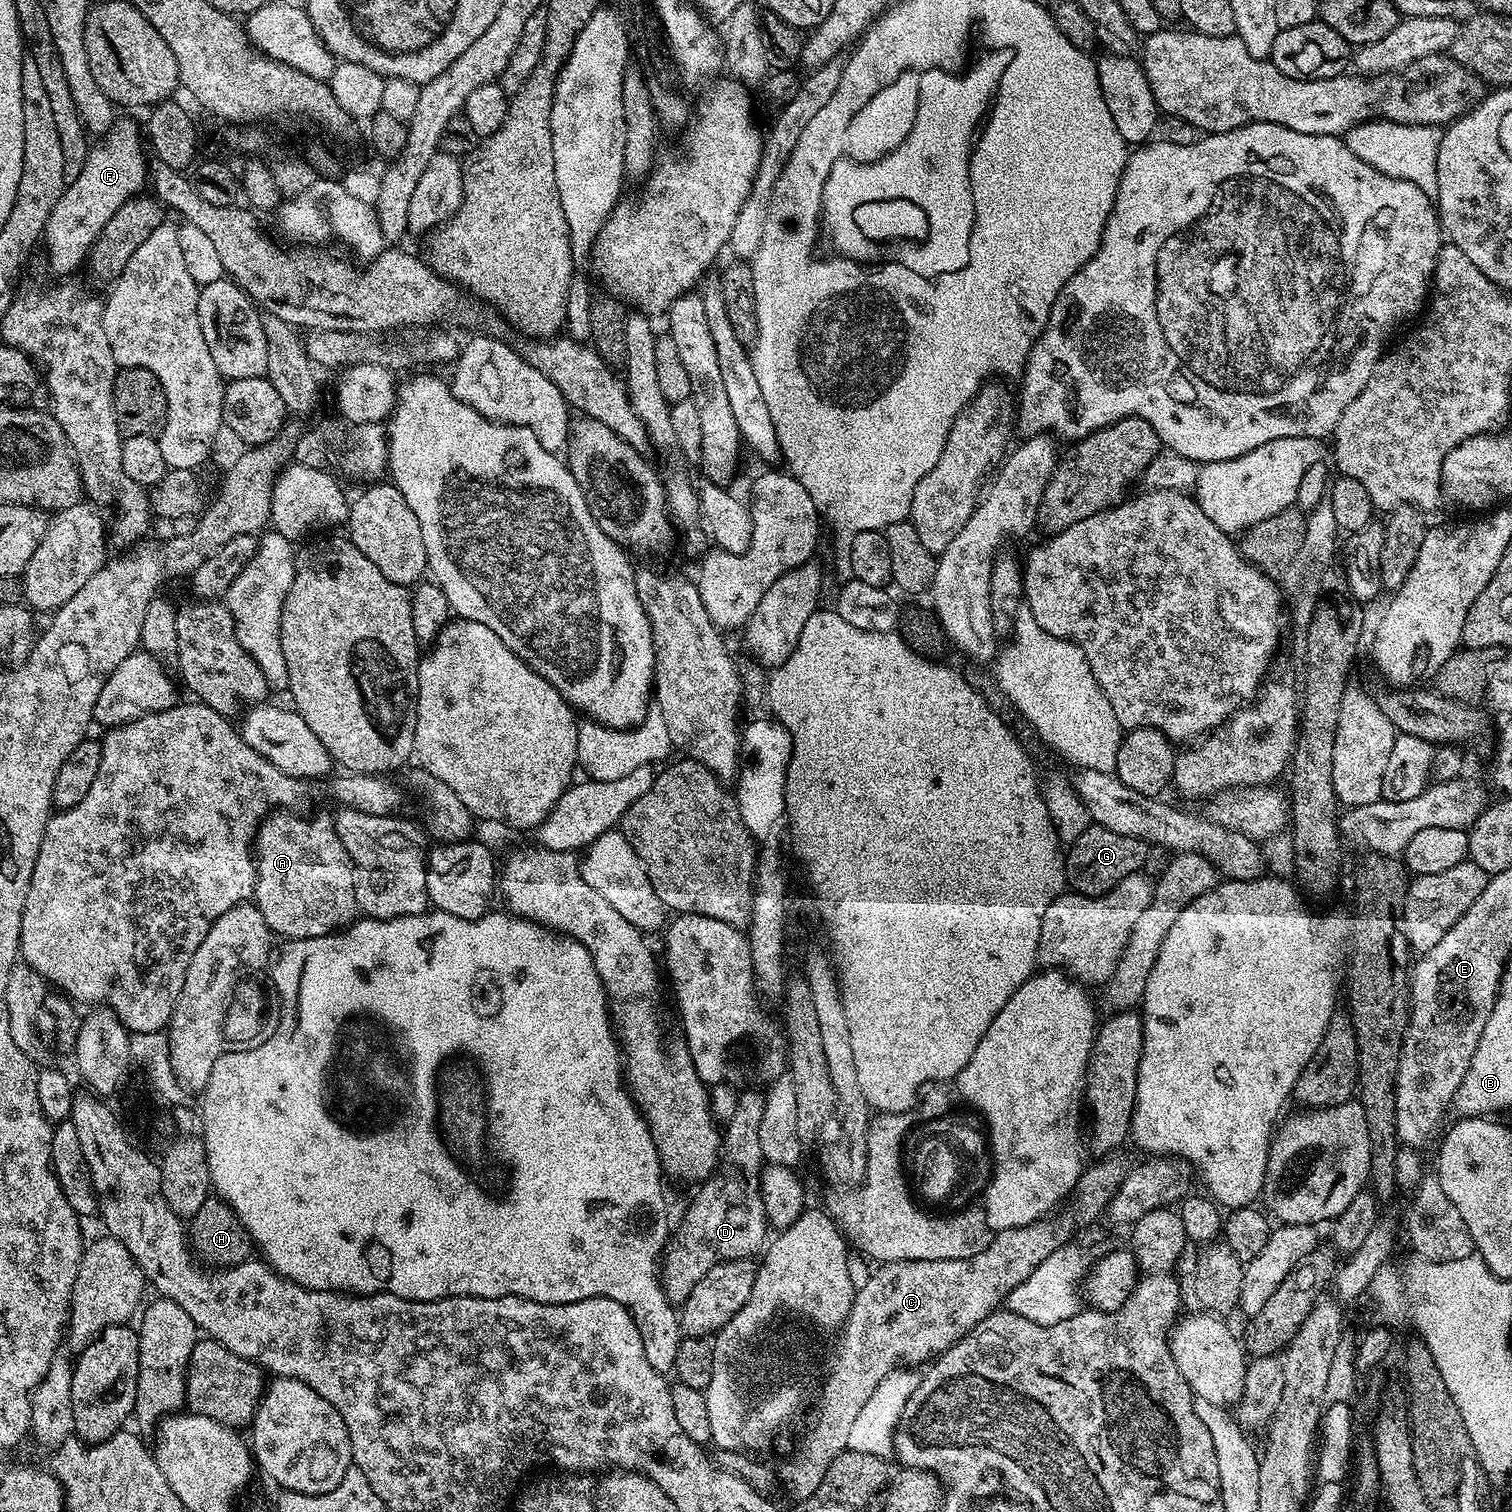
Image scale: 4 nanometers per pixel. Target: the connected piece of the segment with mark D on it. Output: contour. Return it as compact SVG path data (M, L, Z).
M744 1090L739 1093L737 1110L734 1111L733 1118L726 1122L726 1127L722 1132L722 1146L726 1151L726 1156L732 1159L740 1172L734 1173L733 1176L717 1175L701 1183L700 1193L696 1196L692 1212L686 1213L684 1221L677 1228L675 1225L671 1233L658 1265L658 1275L660 1286L668 1301L673 1305L679 1306L686 1298L690 1298L690 1290L694 1290L694 1286L702 1282L702 1278L714 1265L721 1264L723 1260L747 1260L755 1257L765 1247L764 1235L770 1232L770 1225L764 1211L764 1196L760 1193L760 1174L766 1161L762 1154L762 1146L758 1142L758 1126L762 1126L763 1109L763 1091L745 1092Z

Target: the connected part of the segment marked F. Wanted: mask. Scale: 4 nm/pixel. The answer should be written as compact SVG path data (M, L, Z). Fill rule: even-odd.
M113 119L111 128L103 133L102 140L104 142L97 148L96 145L89 147L82 170L65 187L62 198L58 198L54 210L50 210L50 218L44 227L42 244L48 247L48 264L56 272L72 272L79 264L81 267L106 222L118 214L130 197L141 195L149 183L150 160L142 143L141 125L139 128L132 120Z

